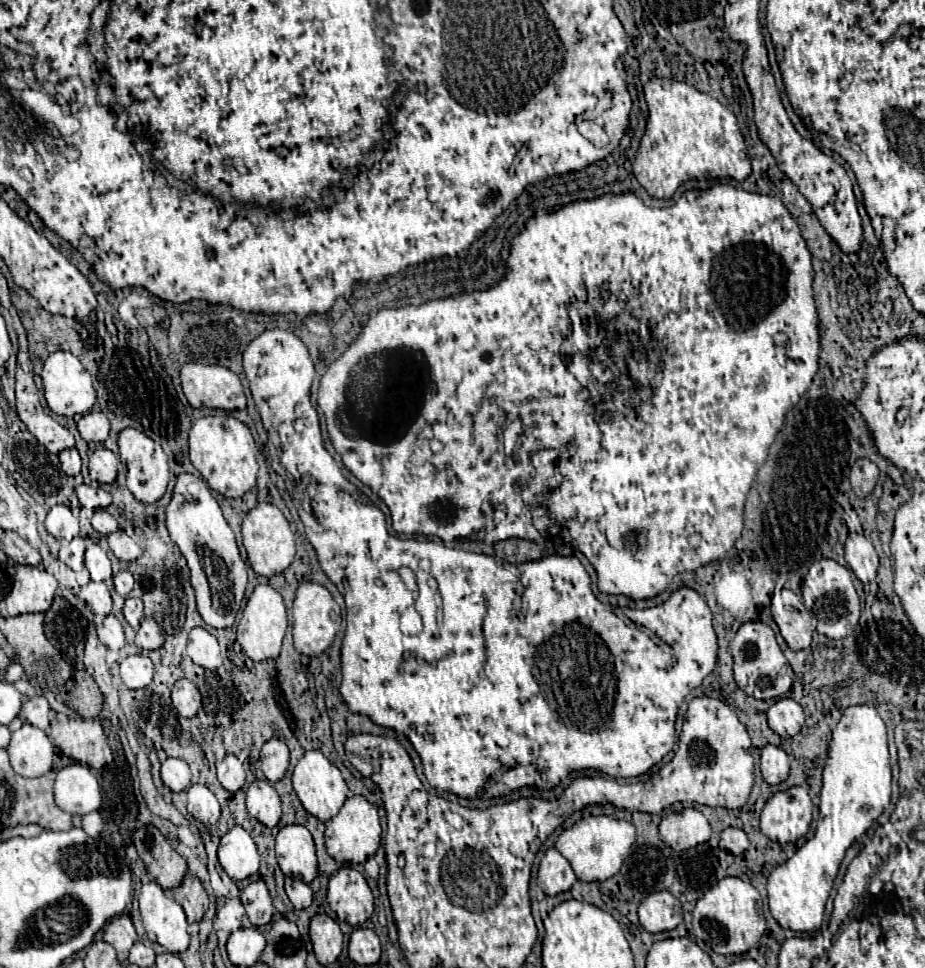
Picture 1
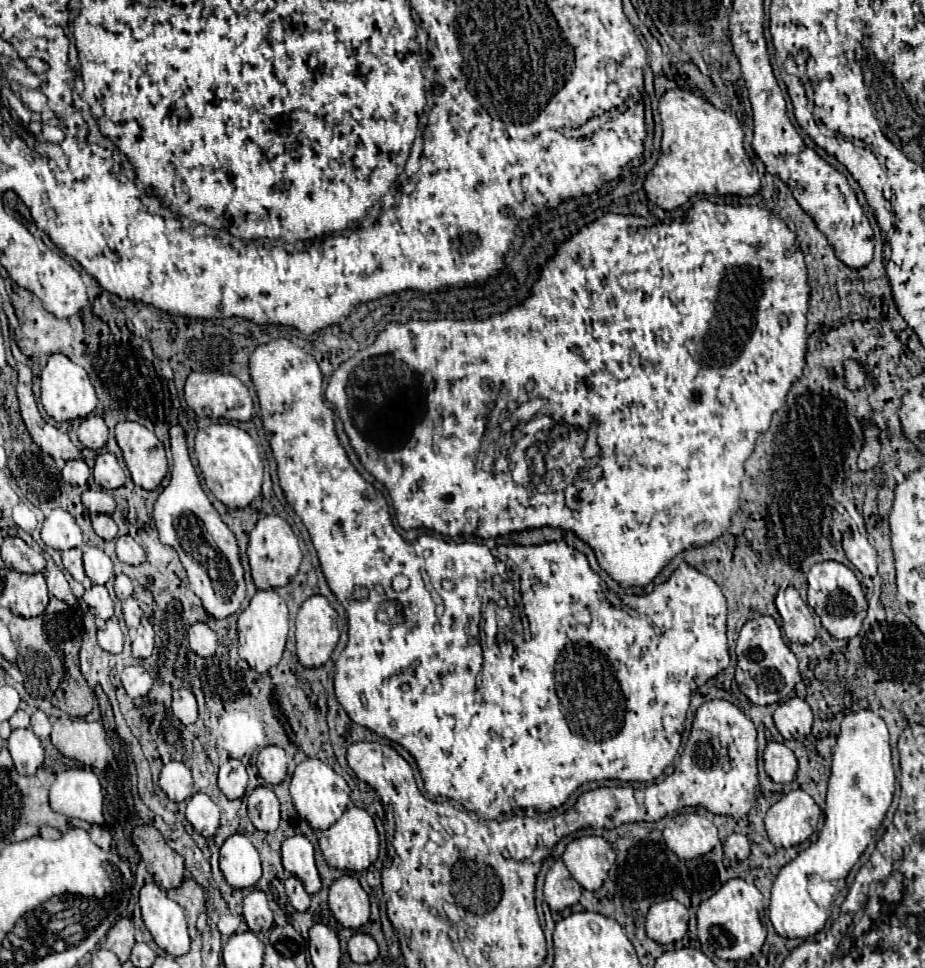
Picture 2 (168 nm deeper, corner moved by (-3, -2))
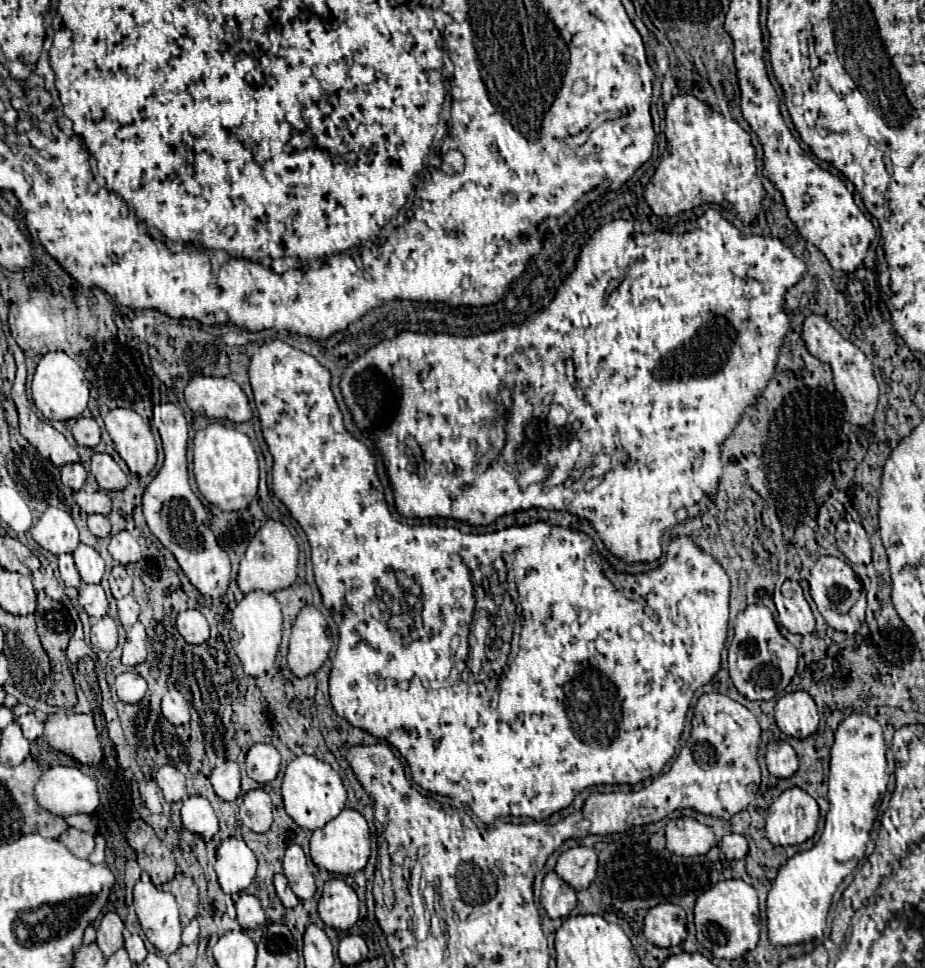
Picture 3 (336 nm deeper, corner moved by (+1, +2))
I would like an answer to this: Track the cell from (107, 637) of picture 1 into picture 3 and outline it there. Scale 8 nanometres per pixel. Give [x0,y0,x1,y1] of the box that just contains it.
[91,615,117,651]

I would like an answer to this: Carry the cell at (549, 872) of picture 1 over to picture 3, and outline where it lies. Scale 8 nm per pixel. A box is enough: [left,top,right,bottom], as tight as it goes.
[541,871,577,919]

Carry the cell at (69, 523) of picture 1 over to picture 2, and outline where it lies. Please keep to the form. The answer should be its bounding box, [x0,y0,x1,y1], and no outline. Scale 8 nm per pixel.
[41,509,81,551]

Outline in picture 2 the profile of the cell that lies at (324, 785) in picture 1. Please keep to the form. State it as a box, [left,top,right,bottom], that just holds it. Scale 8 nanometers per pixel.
[291,759,351,831]

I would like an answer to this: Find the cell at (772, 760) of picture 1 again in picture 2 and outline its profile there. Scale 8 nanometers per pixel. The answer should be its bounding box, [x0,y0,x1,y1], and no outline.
[763,741,797,783]

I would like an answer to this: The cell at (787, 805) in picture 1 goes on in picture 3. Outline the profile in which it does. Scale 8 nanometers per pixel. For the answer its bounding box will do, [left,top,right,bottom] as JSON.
[767,787,819,845]

